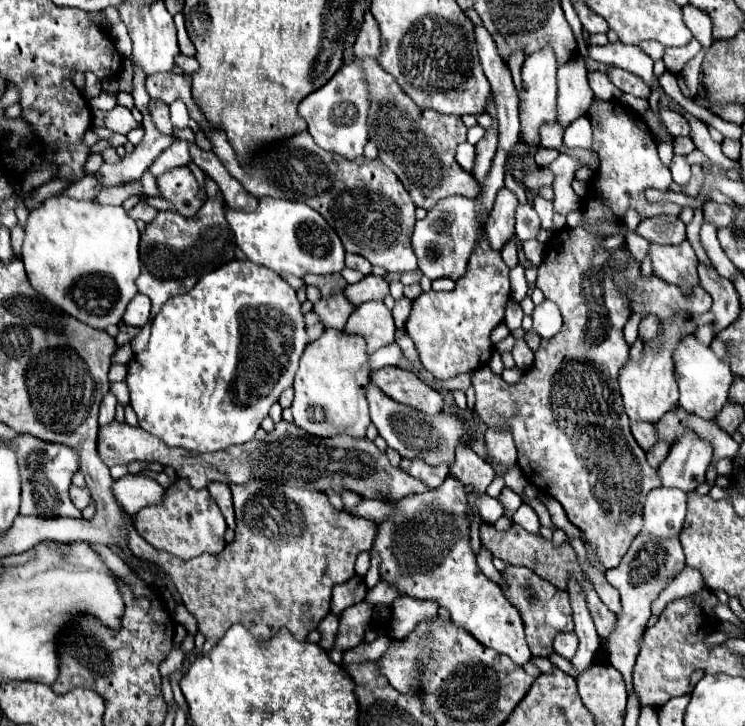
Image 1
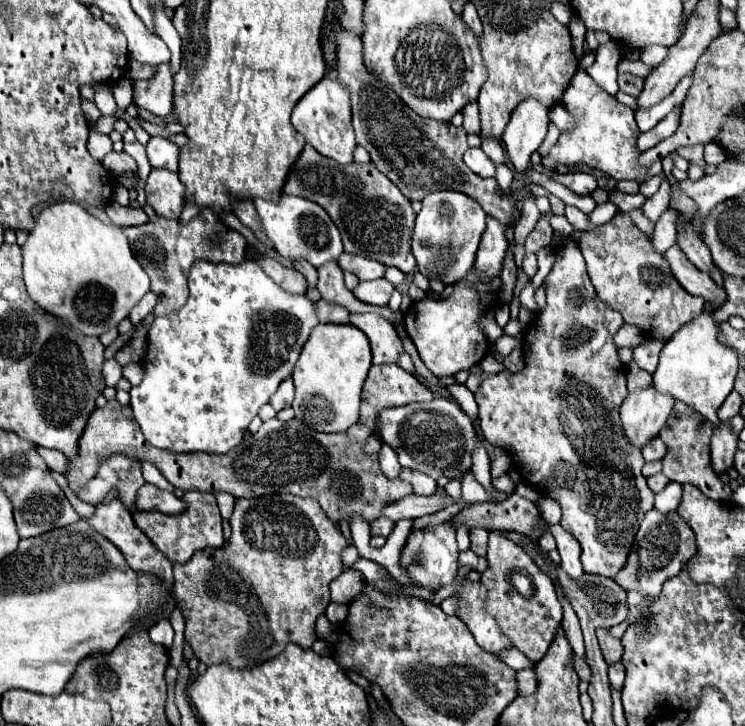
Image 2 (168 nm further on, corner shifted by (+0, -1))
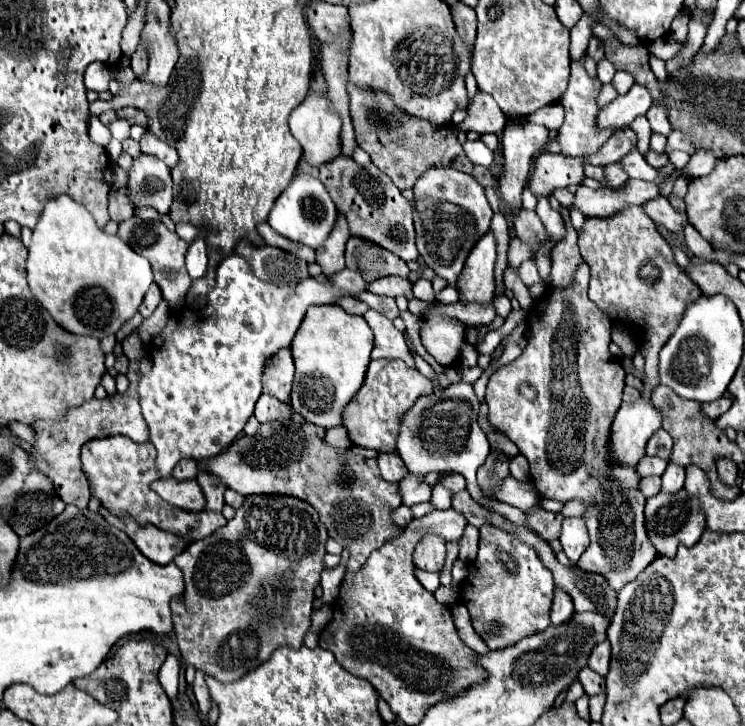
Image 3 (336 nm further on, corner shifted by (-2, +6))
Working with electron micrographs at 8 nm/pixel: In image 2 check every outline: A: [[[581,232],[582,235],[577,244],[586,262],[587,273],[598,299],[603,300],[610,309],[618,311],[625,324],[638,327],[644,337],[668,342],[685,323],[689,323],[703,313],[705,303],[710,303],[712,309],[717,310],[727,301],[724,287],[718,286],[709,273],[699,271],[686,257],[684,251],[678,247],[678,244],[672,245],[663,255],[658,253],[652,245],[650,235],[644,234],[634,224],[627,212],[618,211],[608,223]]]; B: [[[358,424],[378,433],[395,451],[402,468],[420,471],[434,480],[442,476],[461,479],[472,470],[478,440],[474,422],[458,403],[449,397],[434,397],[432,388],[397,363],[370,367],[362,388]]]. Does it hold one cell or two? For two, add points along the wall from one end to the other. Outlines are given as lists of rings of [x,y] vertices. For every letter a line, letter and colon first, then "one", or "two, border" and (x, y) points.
A: two, border (663, 253), (670, 272), (677, 282), (690, 294), (699, 296), (706, 302)
B: two, border (433, 397), (427, 401), (409, 402), (403, 405), (383, 408), (378, 413), (378, 432)

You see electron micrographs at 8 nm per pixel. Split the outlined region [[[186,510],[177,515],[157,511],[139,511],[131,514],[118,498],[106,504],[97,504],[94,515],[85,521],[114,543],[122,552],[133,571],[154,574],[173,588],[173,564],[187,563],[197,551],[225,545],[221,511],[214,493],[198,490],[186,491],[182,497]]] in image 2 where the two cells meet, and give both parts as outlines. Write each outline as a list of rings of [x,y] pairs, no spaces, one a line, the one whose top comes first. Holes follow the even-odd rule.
[[[198,490],[186,491],[182,497],[186,510],[177,515],[166,515],[157,511],[139,511],[133,514],[134,523],[152,544],[165,555],[172,564],[187,563],[197,551],[218,548],[225,545],[221,511],[214,493]]]
[[[114,498],[106,504],[97,504],[94,515],[84,520],[87,521],[95,531],[98,531],[99,535],[104,535],[106,539],[114,543],[115,547],[118,547],[133,571],[154,574],[156,577],[167,582],[167,586],[170,590],[173,588],[172,562],[152,544],[146,534],[139,530],[136,523],[134,523],[133,514],[128,512],[128,509],[124,507],[124,504],[122,504],[118,498]]]

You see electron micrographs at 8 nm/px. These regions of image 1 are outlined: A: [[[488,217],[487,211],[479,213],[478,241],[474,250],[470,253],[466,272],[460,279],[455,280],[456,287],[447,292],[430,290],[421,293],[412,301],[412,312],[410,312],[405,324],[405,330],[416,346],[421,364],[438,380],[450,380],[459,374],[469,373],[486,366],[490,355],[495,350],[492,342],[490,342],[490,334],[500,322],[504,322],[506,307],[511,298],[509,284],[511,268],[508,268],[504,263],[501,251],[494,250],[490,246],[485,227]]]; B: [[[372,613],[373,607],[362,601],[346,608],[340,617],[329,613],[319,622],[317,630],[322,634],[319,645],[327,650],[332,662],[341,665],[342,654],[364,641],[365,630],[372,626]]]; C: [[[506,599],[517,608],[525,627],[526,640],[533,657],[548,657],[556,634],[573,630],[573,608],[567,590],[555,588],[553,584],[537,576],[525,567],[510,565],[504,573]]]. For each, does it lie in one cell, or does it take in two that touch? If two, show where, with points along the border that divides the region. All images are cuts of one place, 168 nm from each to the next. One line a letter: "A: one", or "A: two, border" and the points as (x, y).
A: one
B: two, border (339, 617), (332, 647), (327, 651)
C: one

